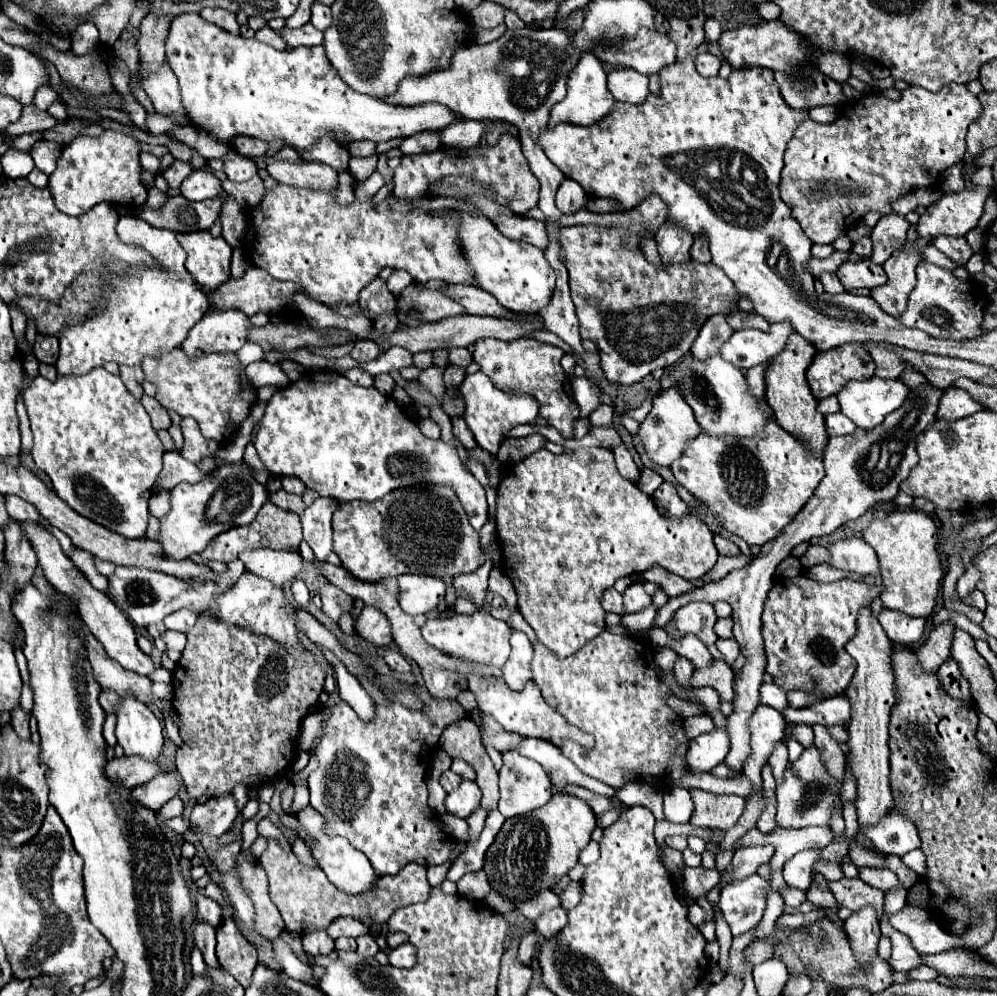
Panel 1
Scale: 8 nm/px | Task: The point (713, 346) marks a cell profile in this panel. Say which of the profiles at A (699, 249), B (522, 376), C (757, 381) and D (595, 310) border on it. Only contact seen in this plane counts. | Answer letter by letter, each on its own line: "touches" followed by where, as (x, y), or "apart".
A: apart
B: apart
C: apart
D: touches (702, 326)

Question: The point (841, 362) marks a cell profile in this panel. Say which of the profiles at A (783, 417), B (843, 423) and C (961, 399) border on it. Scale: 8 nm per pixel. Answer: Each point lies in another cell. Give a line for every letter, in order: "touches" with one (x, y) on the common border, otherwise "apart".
A: touches (807, 380)
B: apart
C: apart

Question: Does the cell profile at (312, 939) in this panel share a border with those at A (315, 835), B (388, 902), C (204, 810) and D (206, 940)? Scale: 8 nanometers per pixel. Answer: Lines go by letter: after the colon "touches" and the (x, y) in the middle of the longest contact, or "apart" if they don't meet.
A: apart
B: touches (313, 930)
C: apart
D: apart

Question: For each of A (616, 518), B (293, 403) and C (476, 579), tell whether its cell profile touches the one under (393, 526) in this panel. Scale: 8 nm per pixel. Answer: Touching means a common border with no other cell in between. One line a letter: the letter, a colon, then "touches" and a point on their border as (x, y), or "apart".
A: touches (501, 551)
B: touches (417, 485)
C: touches (477, 568)

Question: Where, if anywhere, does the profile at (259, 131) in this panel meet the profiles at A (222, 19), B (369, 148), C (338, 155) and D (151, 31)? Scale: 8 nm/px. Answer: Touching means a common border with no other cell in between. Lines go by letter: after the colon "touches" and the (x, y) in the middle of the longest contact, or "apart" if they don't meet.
A: touches (217, 24)
B: touches (365, 139)
C: touches (317, 140)
D: touches (167, 38)

